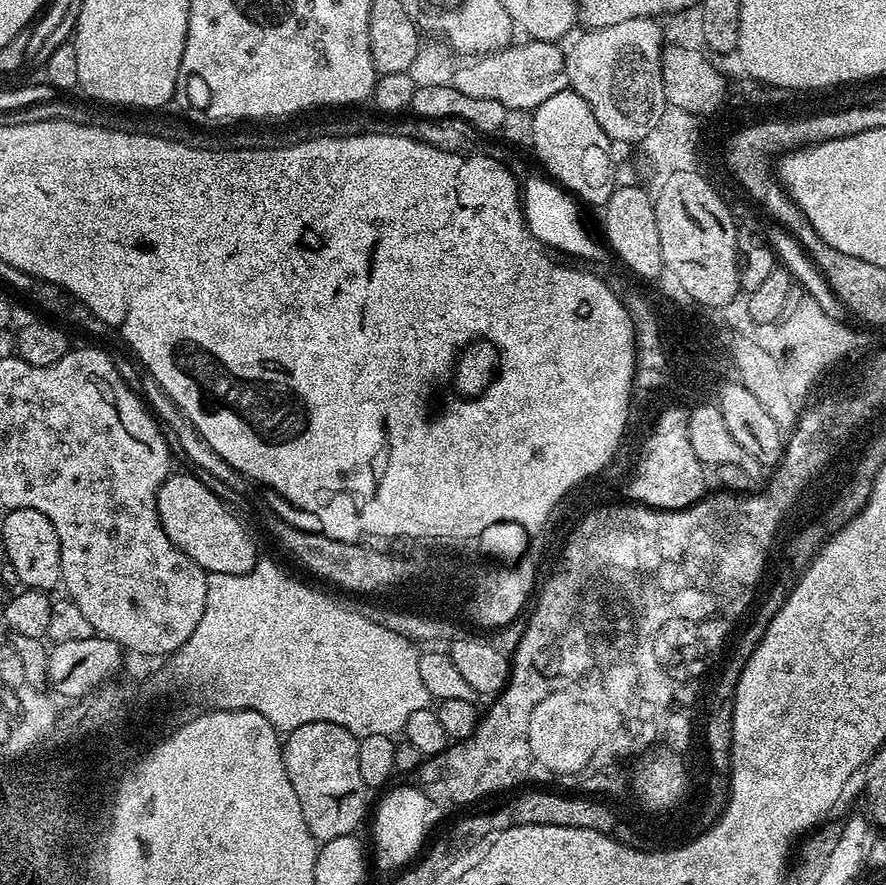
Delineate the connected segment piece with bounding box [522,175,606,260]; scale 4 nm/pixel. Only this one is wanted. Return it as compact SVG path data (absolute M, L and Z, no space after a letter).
M532 176L522 184L524 218L528 221L532 237L549 249L557 248L560 252L569 252L570 255L577 256L580 260L600 260L604 252L606 256L605 245L601 243L598 236L598 241L596 241L595 234L584 225L584 220L580 217L579 206L581 205L577 197L561 188L555 180L540 176Z

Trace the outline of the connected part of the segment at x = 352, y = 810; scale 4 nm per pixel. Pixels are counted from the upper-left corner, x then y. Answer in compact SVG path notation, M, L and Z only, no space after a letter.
M310 722L287 733L282 751L290 786L294 786L294 794L298 794L298 806L302 806L302 818L306 818L306 826L312 837L323 842L330 838L353 835L357 831L356 827L364 820L370 795L368 785L362 782L362 770L358 770L357 737L342 730L342 726L334 726L334 722Z

